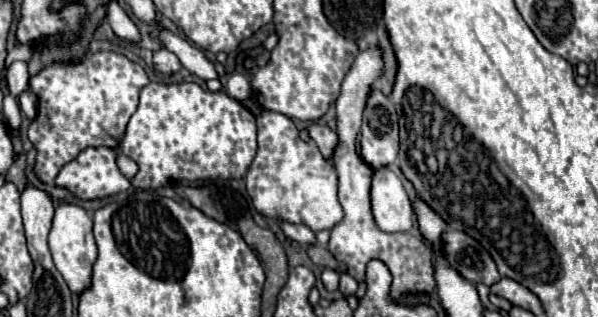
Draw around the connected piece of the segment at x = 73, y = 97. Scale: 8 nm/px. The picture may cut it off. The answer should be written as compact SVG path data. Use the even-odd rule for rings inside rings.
M113 51L87 53L77 63L51 63L37 75L31 75L29 89L37 97L37 117L31 121L27 135L37 151L33 169L39 181L55 181L65 163L73 161L83 149L95 145L115 149L121 175L127 179L135 177L137 163L129 161L117 145L123 139L129 117L137 109L139 93L147 83L149 77L139 63L133 63L125 55Z

